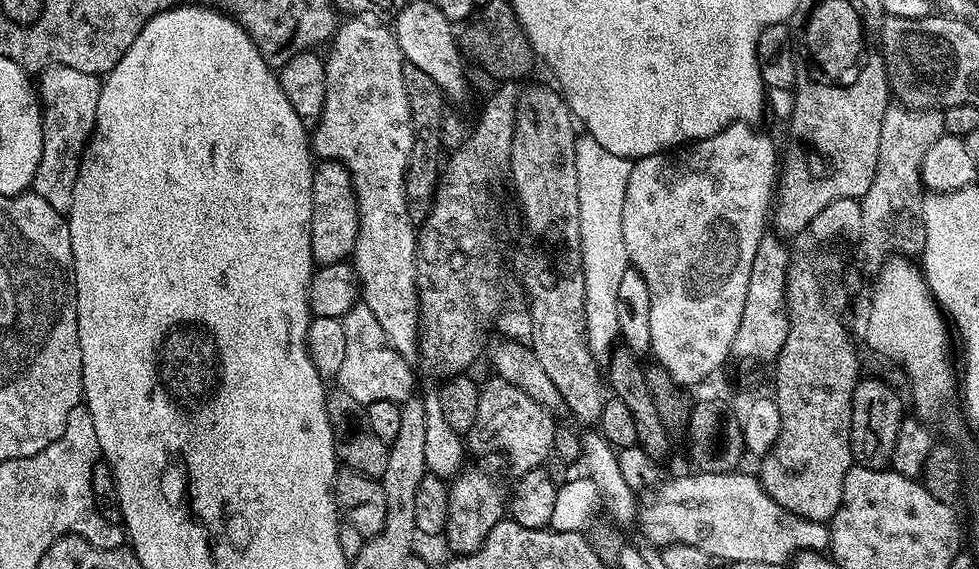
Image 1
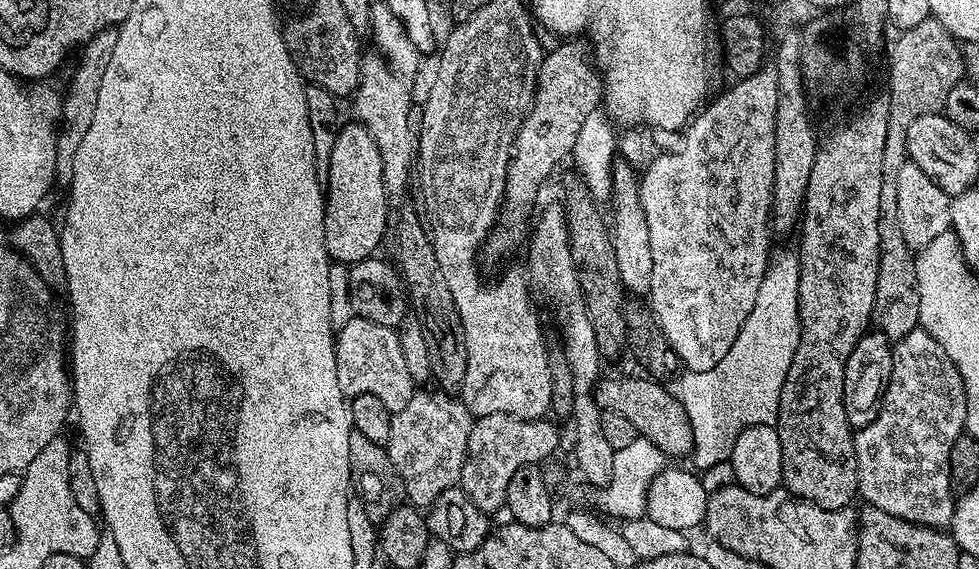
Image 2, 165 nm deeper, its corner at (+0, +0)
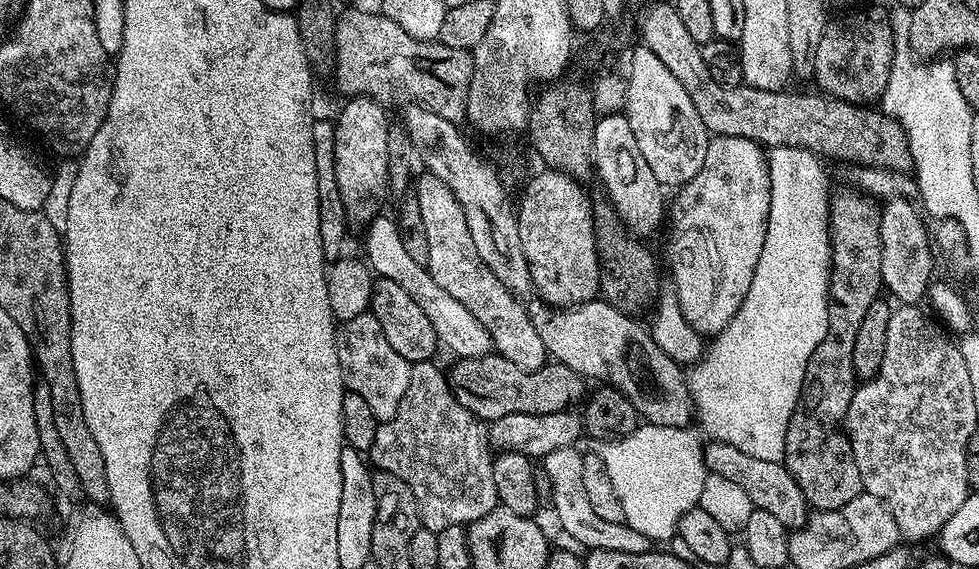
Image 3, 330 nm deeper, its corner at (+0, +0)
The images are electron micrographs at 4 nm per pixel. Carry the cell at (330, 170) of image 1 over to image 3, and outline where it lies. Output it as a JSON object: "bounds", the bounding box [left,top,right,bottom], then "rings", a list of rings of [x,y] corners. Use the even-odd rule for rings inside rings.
{"bounds":[334,96,390,226],"rings":[[[354,96],[343,101],[344,109],[340,117],[335,117],[336,133],[334,134],[334,174],[338,182],[338,191],[342,193],[342,206],[346,206],[346,214],[353,225],[367,226],[381,215],[384,195],[389,195],[388,187],[388,155],[386,154],[386,134],[390,117],[384,113],[384,104],[379,100],[371,100],[368,96]]]}

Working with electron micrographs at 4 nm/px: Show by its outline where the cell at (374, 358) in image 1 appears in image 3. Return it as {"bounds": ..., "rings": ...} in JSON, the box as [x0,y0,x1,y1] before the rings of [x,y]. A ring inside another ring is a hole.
{"bounds":[336,311,412,422],"rings":[[[366,311],[358,314],[358,318],[343,321],[336,329],[336,349],[345,389],[359,394],[370,405],[378,422],[394,418],[394,414],[398,414],[398,402],[402,402],[402,394],[406,394],[406,386],[410,386],[412,365],[390,346],[378,318]]]}

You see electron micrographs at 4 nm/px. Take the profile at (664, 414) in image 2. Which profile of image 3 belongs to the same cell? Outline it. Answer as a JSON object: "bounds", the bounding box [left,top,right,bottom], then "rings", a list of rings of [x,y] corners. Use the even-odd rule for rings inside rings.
{"bounds":[447,356,585,422],"rings":[[[465,356],[455,361],[452,372],[447,373],[452,393],[479,419],[491,422],[506,418],[506,414],[550,414],[564,412],[585,399],[585,377],[579,376],[570,366],[546,362],[533,372],[514,366],[505,356]]]}

